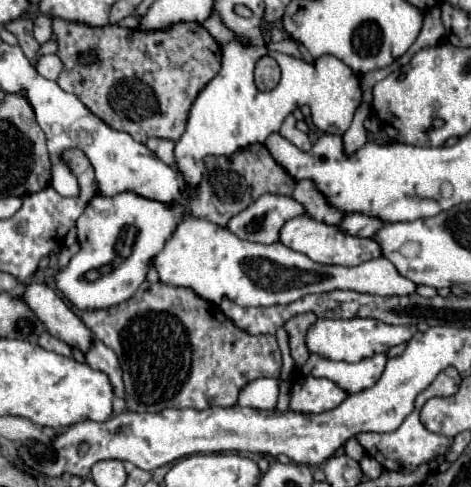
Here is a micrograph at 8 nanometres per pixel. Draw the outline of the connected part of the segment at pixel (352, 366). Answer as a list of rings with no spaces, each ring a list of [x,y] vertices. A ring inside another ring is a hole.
[[[310,353],[308,361],[302,367],[296,367],[298,373],[302,375],[312,375],[312,377],[324,377],[334,381],[342,391],[358,393],[364,391],[366,387],[372,387],[386,365],[386,355],[378,353],[368,359],[362,359],[358,363],[344,363],[344,361],[332,361],[324,359],[318,353]]]

